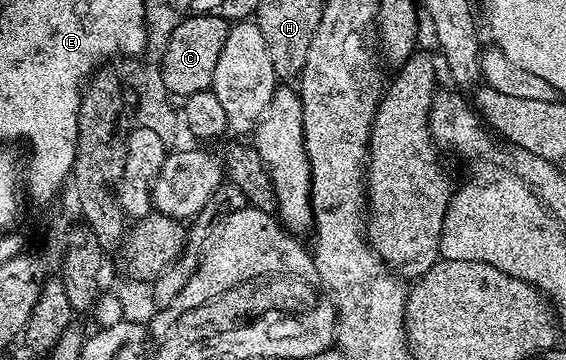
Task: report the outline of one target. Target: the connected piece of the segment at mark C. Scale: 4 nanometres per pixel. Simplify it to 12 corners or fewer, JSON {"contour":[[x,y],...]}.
{"contour":[[182,18],[162,49],[171,97],[207,91],[230,24]]}

